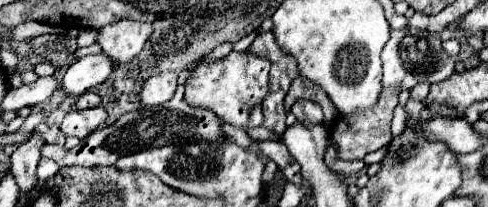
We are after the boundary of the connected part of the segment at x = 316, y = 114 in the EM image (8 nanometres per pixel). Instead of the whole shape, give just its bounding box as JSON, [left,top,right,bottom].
[293,101,323,123]

